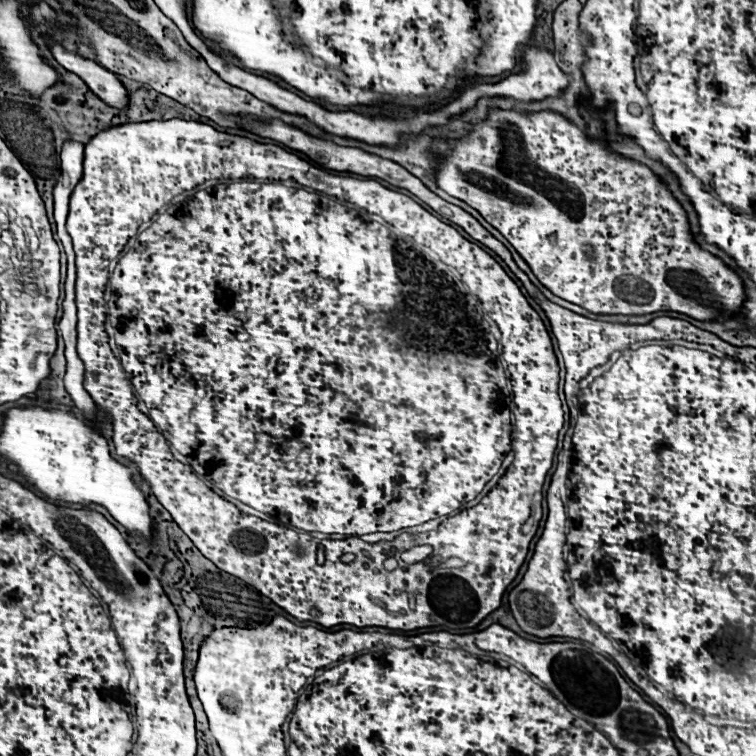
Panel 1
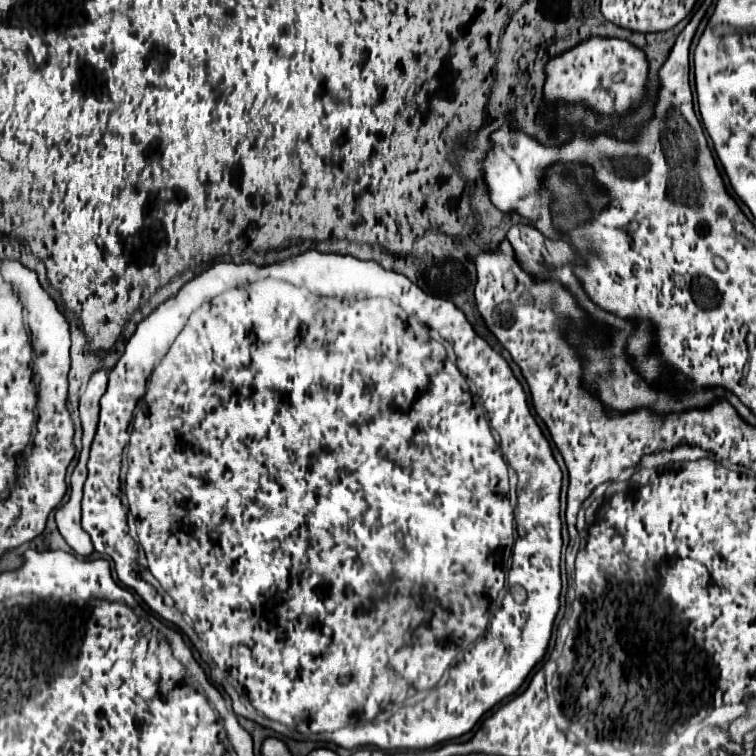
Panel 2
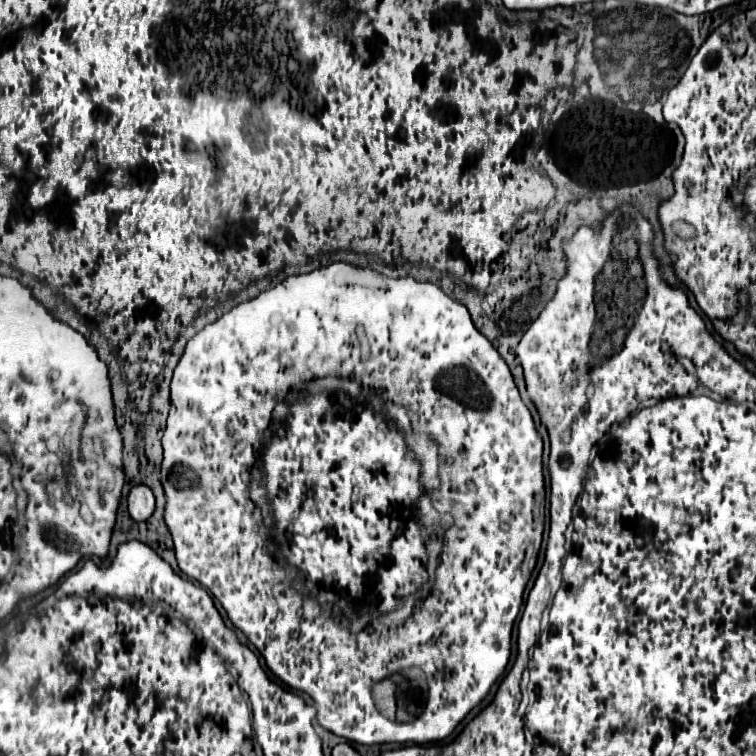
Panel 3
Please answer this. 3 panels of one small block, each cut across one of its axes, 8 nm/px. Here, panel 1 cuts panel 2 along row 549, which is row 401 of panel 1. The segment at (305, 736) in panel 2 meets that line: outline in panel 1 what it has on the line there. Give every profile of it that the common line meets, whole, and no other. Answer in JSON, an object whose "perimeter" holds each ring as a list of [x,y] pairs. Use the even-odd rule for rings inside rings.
{"perimeter":[[[172,118],[172,120],[166,120],[166,122],[134,122],[134,124],[122,124],[122,126],[118,126],[118,128],[108,128],[108,130],[106,130],[106,132],[100,132],[100,134],[98,134],[98,136],[94,136],[94,138],[92,138],[92,140],[90,140],[90,142],[88,142],[88,144],[86,144],[86,150],[84,150],[84,172],[82,172],[82,178],[80,178],[80,182],[78,182],[78,184],[76,184],[76,188],[74,188],[74,192],[72,192],[72,196],[70,196],[70,212],[68,212],[68,222],[66,222],[66,230],[68,230],[68,234],[70,234],[70,236],[72,236],[72,244],[74,244],[74,252],[76,252],[76,270],[78,270],[78,278],[76,278],[76,306],[78,306],[78,356],[80,356],[80,358],[82,358],[82,362],[84,362],[84,366],[86,366],[86,372],[84,372],[84,390],[86,390],[86,392],[88,392],[88,394],[90,394],[90,396],[92,396],[92,398],[94,398],[94,402],[96,402],[96,406],[98,406],[98,408],[100,408],[100,410],[102,410],[102,412],[104,412],[104,414],[106,414],[106,418],[108,418],[108,420],[110,420],[110,422],[112,422],[112,442],[114,442],[114,448],[116,448],[116,454],[118,454],[118,456],[122,456],[122,458],[128,458],[128,460],[130,460],[130,462],[132,462],[132,464],[136,464],[136,468],[138,468],[138,472],[140,472],[140,474],[142,474],[142,478],[144,478],[144,482],[146,482],[146,484],[148,484],[148,486],[150,486],[150,490],[152,490],[152,494],[154,494],[154,496],[156,496],[156,498],[158,498],[158,502],[160,502],[160,504],[162,504],[162,506],[164,506],[164,508],[166,508],[166,510],[168,510],[168,512],[170,512],[170,514],[172,514],[172,518],[174,518],[174,522],[176,522],[176,524],[178,524],[178,526],[180,526],[180,528],[182,528],[182,532],[184,532],[184,534],[186,534],[186,536],[188,536],[188,538],[190,538],[190,540],[192,540],[192,542],[194,542],[194,546],[196,546],[196,548],[198,548],[198,550],[200,550],[200,552],[202,552],[202,554],[204,554],[204,556],[206,556],[206,558],[208,558],[208,560],[212,560],[212,562],[214,562],[214,564],[216,564],[216,566],[218,566],[218,568],[220,568],[220,570],[224,570],[224,572],[228,572],[228,574],[232,574],[232,576],[238,576],[238,578],[242,578],[242,580],[244,580],[244,582],[248,582],[248,584],[252,584],[252,586],[254,586],[254,588],[258,588],[258,590],[260,590],[260,592],[262,592],[262,594],[264,594],[264,596],[268,596],[268,598],[270,598],[270,600],[272,600],[272,602],[274,602],[274,604],[278,604],[278,606],[280,606],[280,608],[284,608],[284,610],[286,610],[286,612],[288,612],[288,614],[292,614],[292,616],[294,616],[294,618],[296,618],[296,620],[300,620],[300,622],[306,622],[306,620],[310,620],[310,622],[316,622],[316,624],[322,624],[322,626],[326,626],[326,628],[330,628],[330,626],[336,626],[336,624],[354,624],[354,626],[360,626],[360,628],[364,628],[364,626],[382,626],[382,628],[392,628],[392,630],[414,630],[414,628],[424,628],[424,626],[448,626],[448,628],[474,628],[474,626],[478,626],[478,624],[480,624],[480,622],[482,622],[482,620],[484,620],[484,618],[486,618],[486,616],[488,616],[488,614],[490,614],[490,612],[494,612],[494,610],[496,610],[496,608],[500,608],[500,602],[502,602],[502,594],[504,594],[504,592],[506,592],[506,588],[508,588],[508,586],[510,586],[510,582],[512,582],[512,580],[514,580],[514,578],[516,578],[516,576],[518,576],[518,570],[520,570],[520,566],[522,566],[522,564],[524,564],[524,558],[526,558],[526,552],[528,552],[528,546],[530,546],[530,542],[532,542],[532,538],[534,538],[534,536],[536,536],[536,530],[538,530],[538,524],[540,524],[540,518],[542,518],[542,506],[540,506],[540,502],[542,502],[542,484],[544,484],[544,478],[546,478],[546,474],[548,474],[548,470],[550,470],[550,468],[552,468],[552,456],[554,456],[554,452],[556,452],[556,440],[558,440],[558,432],[560,432],[560,428],[562,428],[562,426],[564,426],[564,412],[562,412],[562,402],[560,402],[560,398],[558,398],[558,370],[560,370],[560,368],[558,368],[558,360],[556,360],[556,354],[554,354],[554,348],[552,348],[552,338],[550,338],[550,334],[548,334],[548,330],[546,330],[546,326],[544,326],[544,322],[542,322],[542,318],[540,318],[540,316],[538,316],[538,312],[536,312],[536,310],[534,310],[534,308],[532,308],[532,306],[530,306],[530,304],[528,304],[528,300],[526,300],[526,298],[524,298],[524,294],[522,294],[522,292],[520,292],[520,288],[518,288],[518,286],[516,286],[516,284],[514,284],[514,282],[512,282],[512,278],[510,278],[510,276],[508,276],[508,274],[506,274],[506,272],[504,272],[504,268],[502,268],[502,266],[500,266],[500,264],[498,264],[498,262],[496,262],[496,260],[494,260],[494,258],[492,258],[492,256],[490,256],[490,254],[488,254],[488,252],[484,252],[484,250],[482,250],[482,248],[480,248],[480,246],[476,246],[476,244],[472,244],[472,242],[468,242],[468,240],[464,240],[464,238],[462,238],[462,236],[460,236],[460,234],[458,234],[458,232],[456,232],[456,230],[454,230],[454,228],[452,228],[452,226],[448,226],[448,224],[444,224],[444,222],[440,222],[440,220],[438,220],[438,218],[436,218],[436,216],[432,216],[432,214],[430,214],[430,212],[426,212],[426,210],[424,210],[424,208],[422,208],[422,206],[420,206],[420,204],[416,204],[416,202],[414,202],[414,200],[410,200],[410,198],[408,198],[408,196],[404,196],[404,194],[400,194],[400,192],[392,192],[392,190],[388,190],[388,188],[384,188],[384,186],[382,186],[382,184],[378,184],[378,182],[374,182],[374,180],[356,180],[356,178],[342,178],[342,176],[330,176],[330,174],[326,174],[326,172],[324,172],[324,170],[320,170],[320,168],[314,168],[314,166],[312,166],[312,164],[308,164],[308,162],[306,162],[306,160],[300,160],[300,158],[298,158],[298,156],[294,156],[294,154],[290,154],[290,152],[286,152],[286,150],[282,150],[282,148],[280,148],[280,146],[274,146],[274,144],[260,144],[260,142],[254,142],[254,140],[248,140],[248,138],[242,138],[242,136],[232,136],[232,134],[226,134],[226,132],[218,132],[218,130],[214,130],[214,128],[212,128],[212,126],[208,126],[208,124],[202,124],[202,122],[194,122],[194,120],[178,120],[178,118]],[[212,178],[229,178],[229,179],[247,179],[247,178],[249,178],[249,179],[259,179],[259,178],[262,178],[262,179],[269,179],[269,180],[273,180],[273,181],[284,181],[284,180],[288,180],[288,178],[292,178],[292,180],[294,180],[294,181],[296,181],[296,182],[298,182],[298,184],[302,184],[302,186],[310,186],[310,188],[314,188],[314,190],[315,190],[315,191],[318,191],[318,192],[324,192],[324,194],[332,194],[332,196],[335,196],[335,197],[336,197],[336,198],[337,198],[337,199],[339,199],[339,200],[340,200],[340,201],[346,201],[346,202],[350,202],[350,203],[352,203],[352,204],[356,204],[356,209],[357,209],[357,210],[365,210],[365,211],[366,211],[366,212],[367,212],[367,210],[368,210],[368,212],[367,212],[367,213],[368,213],[368,214],[374,214],[374,215],[376,215],[376,216],[380,216],[380,218],[384,218],[384,220],[386,220],[386,222],[388,222],[388,224],[389,224],[389,225],[390,225],[390,224],[392,224],[392,225],[390,225],[390,226],[389,226],[389,230],[388,230],[388,228],[386,228],[386,226],[382,226],[382,224],[378,224],[378,222],[377,222],[377,221],[376,221],[376,222],[371,222],[371,221],[372,221],[372,220],[370,220],[370,219],[371,219],[371,218],[368,218],[368,220],[358,220],[358,216],[354,216],[354,212],[350,212],[350,210],[348,210],[348,208],[347,208],[347,207],[346,207],[346,206],[345,206],[345,205],[343,205],[343,204],[342,204],[342,203],[338,203],[338,202],[334,202],[334,200],[331,200],[331,199],[328,199],[328,198],[324,198],[324,196],[320,196],[320,194],[312,194],[312,192],[308,192],[308,191],[306,191],[306,190],[304,190],[304,189],[300,189],[300,188],[288,188],[288,186],[284,186],[284,185],[283,185],[283,184],[281,184],[281,183],[279,183],[279,182],[273,182],[273,183],[268,183],[268,184],[260,184],[260,183],[257,183],[257,182],[242,182],[242,184],[218,184],[218,186],[214,186],[214,188],[208,188],[208,190],[202,190],[202,192],[198,192],[198,194],[194,194],[194,196],[192,196],[192,198],[188,198],[188,200],[186,200],[186,202],[184,202],[184,204],[186,204],[186,208],[180,208],[180,206],[178,206],[178,208],[170,208],[170,210],[168,210],[168,212],[166,212],[166,214],[162,214],[162,216],[158,216],[158,220],[156,220],[156,222],[154,222],[154,224],[152,224],[152,226],[150,226],[150,228],[148,228],[148,230],[144,230],[144,234],[142,234],[142,236],[144,236],[144,238],[142,238],[142,243],[141,243],[141,242],[139,242],[139,240],[138,240],[138,238],[137,238],[137,242],[136,242],[136,243],[135,243],[135,245],[134,245],[134,247],[133,247],[133,248],[132,248],[132,249],[130,249],[130,250],[129,250],[129,251],[128,251],[128,252],[127,252],[127,253],[125,253],[125,254],[124,254],[124,255],[122,255],[122,248],[124,248],[124,246],[126,246],[126,242],[128,242],[128,241],[129,241],[129,239],[128,239],[128,238],[130,238],[130,236],[134,236],[134,232],[138,232],[138,228],[140,228],[140,226],[142,226],[142,224],[144,224],[144,222],[148,222],[148,221],[150,221],[150,220],[152,220],[152,216],[154,216],[154,214],[158,214],[158,210],[160,210],[160,208],[162,208],[162,206],[164,206],[164,204],[166,204],[166,202],[170,202],[170,200],[172,200],[172,198],[174,198],[174,196],[178,196],[178,194],[182,194],[182,192],[186,192],[186,190],[188,190],[188,188],[196,188],[196,186],[200,186],[200,184],[202,184],[202,182],[206,182],[206,180],[212,180]],[[363,208],[364,208],[364,209],[363,209]],[[369,212],[370,212],[370,213],[369,213]],[[364,221],[365,221],[365,222],[364,222]],[[394,226],[396,226],[396,228],[395,228],[395,227],[394,227]],[[401,230],[402,230],[402,231],[401,231]],[[390,231],[391,231],[391,232],[390,232]],[[403,232],[408,232],[408,234],[410,234],[410,236],[409,236],[409,235],[407,235],[407,234],[405,234],[405,233],[403,233]],[[392,233],[393,233],[393,234],[392,234]],[[411,236],[414,236],[414,240],[415,240],[415,241],[416,241],[416,240],[418,240],[418,242],[414,242],[414,243],[418,243],[418,244],[424,244],[424,246],[428,246],[428,248],[431,248],[431,249],[432,249],[432,250],[433,250],[433,251],[435,251],[435,252],[438,252],[438,256],[440,256],[440,260],[442,260],[442,261],[440,261],[440,260],[431,260],[431,261],[428,261],[428,260],[426,260],[426,258],[424,258],[424,256],[422,256],[422,254],[420,254],[420,251],[421,251],[421,250],[412,250],[412,248],[410,248],[410,247],[413,247],[413,237],[411,237]],[[396,237],[397,237],[397,238],[396,238]],[[398,239],[400,239],[400,240],[398,240]],[[402,240],[403,240],[403,241],[404,241],[404,242],[406,242],[406,243],[408,243],[408,244],[409,244],[409,248],[408,248],[408,246],[406,246],[406,244],[404,244],[404,242],[402,242]],[[118,252],[121,252],[121,254],[120,254],[120,256],[119,256],[119,257],[118,257]],[[114,258],[115,258],[115,259],[114,259]],[[110,260],[112,260],[112,261],[111,261],[111,262],[110,262]],[[444,262],[446,262],[446,264],[445,264],[445,263],[444,263]],[[447,264],[448,264],[448,265],[447,265]],[[108,266],[109,266],[109,267],[108,267]],[[452,266],[454,266],[454,267],[452,267]],[[455,268],[456,268],[456,269],[455,269]],[[372,270],[374,270],[374,272],[372,272]],[[457,270],[458,270],[458,271],[457,271]],[[108,271],[109,271],[109,281],[106,281],[106,280],[108,280]],[[444,272],[446,272],[446,273],[447,273],[447,274],[448,274],[448,275],[449,275],[449,277],[451,277],[451,278],[446,278],[446,274],[444,274]],[[459,272],[460,272],[460,274],[462,274],[462,280],[464,280],[464,282],[462,282],[462,288],[460,288],[460,280],[461,280],[461,275],[460,275],[460,274],[459,274]],[[394,274],[396,274],[396,276],[394,276]],[[400,280],[402,280],[402,282],[400,282]],[[404,280],[406,280],[406,282],[404,282]],[[107,282],[108,282],[108,283],[107,283]],[[406,284],[408,284],[408,288],[406,288]],[[384,286],[386,286],[386,288],[384,288]],[[466,286],[470,286],[470,290],[468,290],[468,288],[466,288]],[[446,290],[448,290],[448,304],[446,304]],[[470,292],[472,292],[472,294],[470,294]],[[406,294],[408,294],[408,296],[406,296]],[[474,294],[476,294],[476,295],[474,295]],[[477,296],[478,296],[478,297],[477,297]],[[478,298],[480,298],[480,301],[479,301],[479,299],[478,299]],[[481,302],[482,302],[482,304],[484,304],[484,308],[482,308],[482,304],[481,304]],[[476,308],[477,308],[477,309],[478,309],[478,310],[476,310]],[[484,310],[486,310],[486,312],[488,312],[488,314],[490,314],[490,316],[492,316],[492,318],[494,318],[494,323],[495,323],[495,322],[496,322],[496,323],[495,323],[495,324],[497,324],[497,326],[498,326],[498,328],[499,328],[499,331],[500,331],[500,332],[502,332],[502,340],[501,340],[501,341],[500,341],[500,339],[501,339],[501,335],[499,335],[499,338],[498,338],[498,340],[497,340],[497,337],[495,337],[495,336],[494,336],[494,335],[493,335],[493,336],[492,336],[492,334],[490,334],[490,328],[492,328],[492,320],[490,320],[490,316],[488,316],[488,314],[486,314],[486,312],[484,312]],[[182,312],[184,312],[184,314],[182,314]],[[478,324],[480,324],[480,342],[478,342],[478,338],[476,338],[476,336],[478,336]],[[190,326],[192,326],[192,330],[190,330]],[[106,333],[107,333],[107,335],[108,335],[108,336],[106,336]],[[494,337],[495,337],[495,338],[494,338]],[[108,338],[109,338],[109,341],[108,341]],[[496,340],[497,340],[497,342],[498,342],[498,346],[496,346]],[[108,343],[109,343],[109,344],[108,344]],[[110,345],[111,345],[111,346],[112,346],[112,349],[111,349],[111,350],[110,350]],[[498,351],[499,351],[499,357],[500,357],[500,356],[501,356],[501,357],[502,357],[502,356],[504,356],[504,358],[503,358],[503,360],[504,360],[504,362],[502,362],[502,364],[503,364],[503,365],[504,365],[504,366],[505,366],[505,367],[506,367],[506,368],[502,368],[502,364],[500,364],[500,362],[498,362],[498,359],[499,359],[499,357],[498,357]],[[112,352],[113,352],[113,353],[114,353],[114,354],[112,354]],[[501,354],[502,354],[502,355],[501,355]],[[116,358],[117,358],[117,359],[118,359],[118,360],[116,360]],[[505,360],[506,360],[506,361],[505,361]],[[507,362],[508,362],[508,372],[510,372],[510,380],[512,380],[512,390],[514,390],[514,404],[516,404],[516,410],[514,410],[514,432],[512,432],[512,450],[514,450],[514,452],[513,452],[513,451],[510,451],[510,432],[511,432],[511,431],[510,431],[510,428],[511,428],[511,418],[510,418],[510,416],[511,416],[511,412],[510,412],[510,408],[508,408],[508,402],[510,402],[510,395],[511,395],[511,393],[510,393],[510,392],[508,392],[508,386],[507,386],[507,383],[508,383],[508,379],[509,379],[509,378],[507,378],[507,377],[506,377],[506,371],[507,371]],[[120,364],[122,364],[122,366],[120,366]],[[124,371],[125,371],[125,372],[124,372]],[[126,376],[127,376],[127,377],[128,377],[128,378],[130,378],[130,380],[128,380],[128,378],[126,378]],[[476,376],[478,376],[478,380],[476,380]],[[494,380],[496,380],[496,384],[494,384]],[[130,382],[132,382],[132,388],[134,388],[134,392],[136,392],[136,396],[138,396],[138,398],[142,398],[142,400],[144,400],[144,402],[148,402],[148,416],[144,416],[144,414],[142,414],[142,412],[140,412],[140,410],[138,410],[138,406],[136,406],[136,396],[134,396],[134,392],[132,392],[132,388],[130,388]],[[150,422],[152,422],[152,424],[154,424],[154,426],[152,426],[152,424],[150,424]],[[154,428],[158,428],[158,432],[156,432],[156,430],[154,430]],[[220,430],[222,430],[222,432],[220,432]],[[160,432],[162,432],[162,434],[160,434]],[[164,436],[166,436],[166,438],[164,438]],[[166,440],[168,440],[168,442],[166,442]],[[168,444],[170,444],[170,446],[168,446]],[[186,444],[190,444],[190,448],[186,448]],[[172,448],[174,448],[174,450],[178,450],[178,452],[180,452],[180,454],[184,454],[184,456],[190,456],[190,458],[192,458],[192,460],[190,460],[190,466],[192,466],[192,468],[190,468],[190,466],[186,466],[186,464],[180,464],[180,462],[178,462],[178,460],[176,460],[176,458],[174,458],[174,456],[172,456]],[[506,452],[508,452],[508,453],[507,453],[507,454],[506,454]],[[514,454],[516,454],[516,458],[515,458],[515,456],[514,456]],[[504,456],[505,456],[505,457],[504,457]],[[502,460],[503,460],[503,462],[502,462]],[[513,461],[514,461],[514,462],[513,462]],[[500,464],[502,464],[502,465],[501,465],[501,468],[500,468]],[[511,464],[512,464],[512,466],[510,466],[510,465],[511,465]],[[509,466],[510,466],[510,468],[508,468],[508,467],[509,467]],[[498,468],[500,468],[500,469],[499,469],[499,471],[498,471]],[[507,468],[508,468],[508,470],[507,470]],[[192,470],[194,470],[194,472],[196,472],[196,474],[198,474],[198,476],[200,476],[200,478],[208,478],[208,480],[210,480],[210,482],[212,482],[212,484],[214,484],[214,486],[218,486],[218,488],[220,488],[220,490],[222,490],[222,492],[226,492],[226,494],[228,494],[228,496],[232,496],[232,498],[236,498],[236,500],[240,500],[240,502],[244,502],[244,504],[248,504],[248,506],[252,506],[252,508],[256,508],[256,510],[260,510],[260,512],[266,512],[266,514],[270,514],[270,516],[272,516],[272,518],[276,518],[276,520],[278,520],[278,522],[280,522],[280,524],[284,524],[284,526],[281,526],[281,525],[278,525],[278,524],[276,524],[276,523],[272,523],[272,522],[267,522],[267,521],[264,521],[264,520],[262,520],[262,519],[260,519],[260,518],[256,518],[256,516],[252,516],[252,515],[248,515],[248,514],[242,514],[242,512],[240,512],[240,510],[238,510],[238,508],[236,508],[236,506],[234,506],[234,504],[232,504],[232,502],[228,502],[228,500],[224,500],[224,498],[222,498],[222,496],[219,496],[219,495],[217,495],[217,494],[216,494],[216,493],[215,493],[215,492],[212,492],[212,490],[210,490],[210,488],[206,488],[206,484],[202,484],[202,480],[200,480],[200,478],[198,478],[198,476],[194,476],[194,472],[192,472]],[[496,472],[498,472],[498,474],[496,474]],[[505,472],[506,472],[506,474],[504,474],[504,473],[505,473]],[[494,474],[496,474],[496,475],[495,475],[495,476],[494,476]],[[503,474],[504,474],[504,476],[502,476],[502,475],[503,475]],[[492,476],[493,476],[493,477],[492,477]],[[501,477],[502,477],[502,478],[501,478]],[[490,478],[492,478],[492,479],[491,479],[491,480],[490,480]],[[499,479],[500,479],[500,482],[498,482],[498,480],[499,480]],[[488,480],[490,480],[490,481],[489,481],[489,482],[488,482]],[[486,482],[488,482],[488,483],[487,483],[487,484],[486,484]],[[497,483],[498,483],[498,484],[497,484]],[[484,484],[486,484],[486,485],[485,485],[485,487],[484,487]],[[495,485],[496,485],[496,486],[495,486]],[[493,487],[494,487],[494,488],[493,488]],[[482,488],[484,488],[484,489],[483,489],[483,490],[482,490]],[[491,489],[492,489],[492,490],[491,490]],[[489,491],[490,491],[490,496],[485,496],[485,495],[486,495],[486,494],[488,494],[488,492],[489,492]],[[480,492],[481,492],[481,495],[482,495],[482,496],[484,496],[484,498],[482,498],[482,500],[480,500],[480,504],[473,504],[473,503],[472,503],[472,502],[474,502],[474,501],[475,501],[475,500],[474,500],[474,498],[476,498],[476,496],[478,496],[478,494],[480,494]],[[470,500],[473,500],[473,501],[470,501]],[[466,502],[467,502],[467,503],[466,503]],[[460,504],[464,504],[464,505],[463,505],[463,506],[461,506],[461,508],[460,508]],[[475,505],[476,505],[476,506],[475,506]],[[473,506],[474,506],[474,508],[471,508],[471,507],[473,507]],[[458,508],[460,508],[460,510],[463,510],[463,509],[468,509],[468,510],[466,510],[466,512],[460,512],[460,514],[456,514],[456,516],[453,516],[453,513],[451,513],[451,514],[450,514],[450,512],[454,512],[454,510],[458,510]],[[438,514],[450,514],[450,516],[452,516],[452,518],[448,518],[448,520],[446,520],[446,522],[443,522],[443,521],[444,521],[444,519],[445,519],[445,516],[440,516],[440,517],[438,517]],[[432,518],[436,518],[436,519],[432,519]],[[428,520],[429,520],[429,521],[428,521]],[[424,522],[425,522],[425,523],[424,523]],[[440,523],[442,523],[442,524],[440,524]],[[418,524],[421,524],[421,525],[418,525]],[[439,525],[440,525],[440,526],[439,526]],[[285,526],[290,526],[290,528],[287,528],[287,527],[285,527]],[[410,526],[414,526],[414,527],[410,527]],[[437,527],[438,527],[438,528],[437,528]],[[291,528],[296,528],[296,530],[295,530],[295,529],[291,529]],[[298,528],[300,528],[300,530],[304,530],[304,532],[298,532]],[[400,528],[404,528],[404,529],[402,529],[402,530],[401,530],[401,531],[395,531],[395,532],[394,532],[394,530],[400,530]],[[435,529],[436,529],[436,530],[435,530]],[[429,530],[430,530],[430,532],[426,532],[426,531],[429,531]],[[308,532],[311,532],[311,533],[310,533],[310,534],[308,534]],[[320,532],[322,532],[322,533],[320,533]],[[372,532],[377,532],[377,533],[372,533]],[[384,532],[389,532],[389,533],[384,533]],[[400,532],[406,532],[406,533],[402,533],[402,534],[400,534]],[[323,533],[324,533],[324,534],[323,534]],[[334,533],[338,533],[338,534],[334,534]],[[408,533],[409,533],[409,534],[408,534]],[[416,533],[420,533],[420,534],[416,534]],[[294,534],[296,534],[296,536],[294,536]],[[328,534],[330,534],[330,535],[328,535]],[[341,534],[342,534],[342,535],[341,535]],[[360,534],[366,534],[366,535],[361,535],[361,536],[360,536]],[[399,534],[400,534],[400,535],[399,535]],[[410,534],[411,534],[411,535],[414,535],[414,536],[410,536]],[[398,535],[399,535],[399,536],[398,536]],[[346,536],[351,536],[351,537],[349,537],[349,538],[348,538],[348,540],[344,540],[344,542],[342,542],[342,540],[341,540],[341,539],[345,539],[345,538],[346,538]],[[357,536],[358,536],[358,537],[357,537]],[[314,537],[316,537],[316,538],[314,538]],[[395,537],[396,537],[396,538],[395,538]],[[318,539],[319,539],[319,540],[318,540]],[[323,539],[331,539],[331,540],[340,540],[340,546],[338,546],[338,548],[340,548],[340,550],[338,550],[338,548],[332,548],[332,550],[330,550],[330,552],[340,552],[340,556],[342,556],[342,554],[348,554],[348,552],[354,552],[354,554],[356,554],[356,556],[358,556],[358,560],[354,560],[354,562],[350,562],[350,564],[342,564],[342,562],[340,562],[340,556],[334,556],[334,554],[332,554],[332,556],[330,556],[330,560],[324,560],[324,562],[322,562],[322,564],[320,564],[320,562],[318,562],[318,556],[320,556],[320,540],[323,540]],[[361,539],[362,539],[362,540],[361,540]],[[393,539],[394,539],[394,540],[393,540]],[[391,540],[392,540],[392,541],[391,541]],[[379,541],[380,541],[380,542],[379,542]],[[376,542],[377,542],[377,543],[376,543]],[[370,543],[372,543],[372,544],[370,544]],[[373,543],[375,543],[375,544],[373,544]],[[420,544],[430,544],[430,546],[432,546],[432,548],[434,548],[434,552],[432,552],[432,554],[434,554],[434,556],[436,556],[436,554],[438,554],[438,556],[441,556],[441,562],[444,562],[444,561],[446,561],[446,560],[447,560],[447,559],[449,559],[449,558],[462,558],[462,560],[464,560],[464,562],[470,562],[470,564],[466,564],[466,566],[464,566],[464,568],[444,568],[444,566],[442,566],[442,564],[436,564],[436,562],[430,562],[430,560],[426,560],[426,562],[419,562],[419,563],[415,563],[415,564],[412,564],[412,565],[409,565],[409,566],[408,566],[408,567],[407,567],[407,564],[405,564],[405,563],[404,563],[404,562],[403,562],[403,561],[402,561],[402,559],[401,559],[401,558],[400,558],[400,555],[401,555],[401,554],[402,554],[402,552],[404,552],[404,550],[410,550],[410,548],[412,548],[412,546],[420,546]],[[394,554],[396,554],[396,559],[397,559],[397,561],[398,561],[398,565],[399,565],[399,567],[397,567],[397,568],[396,568],[396,570],[392,570],[392,572],[384,572],[384,568],[382,568],[382,566],[380,566],[380,564],[382,564],[382,562],[384,562],[384,558],[390,558],[390,556],[394,556]],[[360,558],[364,558],[364,560],[366,560],[366,564],[364,564],[364,566],[358,566],[358,564],[356,564],[356,562],[362,562],[362,560],[360,560]],[[380,560],[382,560],[382,562],[380,562]],[[372,564],[374,564],[374,566],[372,566]],[[366,566],[368,566],[368,568],[366,568]],[[403,568],[405,568],[405,569],[403,569]],[[332,570],[334,570],[334,572],[332,572]],[[332,574],[334,574],[334,576],[332,576]],[[408,606],[410,606],[410,608],[408,608]],[[418,606],[420,606],[420,612],[418,612]],[[430,606],[434,606],[434,608],[430,608]]]}

